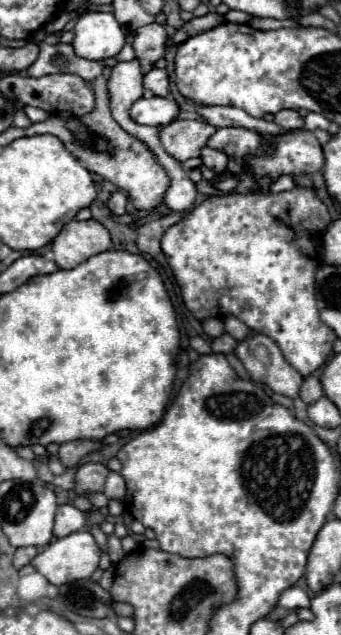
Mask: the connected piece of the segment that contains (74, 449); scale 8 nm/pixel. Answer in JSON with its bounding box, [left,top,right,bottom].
[58,440,100,466]

